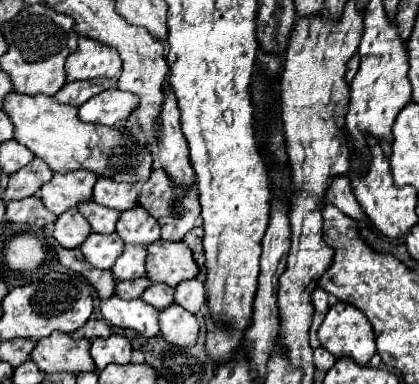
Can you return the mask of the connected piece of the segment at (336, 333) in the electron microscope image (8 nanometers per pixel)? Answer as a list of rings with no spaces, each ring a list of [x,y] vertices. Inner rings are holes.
[[[319,287],[313,291],[313,305],[315,305],[315,315],[313,315],[313,325],[309,329],[311,347],[315,349],[321,343],[321,347],[325,347],[331,355],[335,355],[335,359],[349,357],[359,365],[367,365],[371,361],[371,357],[375,355],[375,339],[373,339],[373,327],[365,319],[365,315],[359,309],[355,309],[353,305],[341,303],[341,301],[335,303],[333,307],[329,307],[329,293],[319,289]],[[317,327],[319,327],[319,331],[317,331]]]

